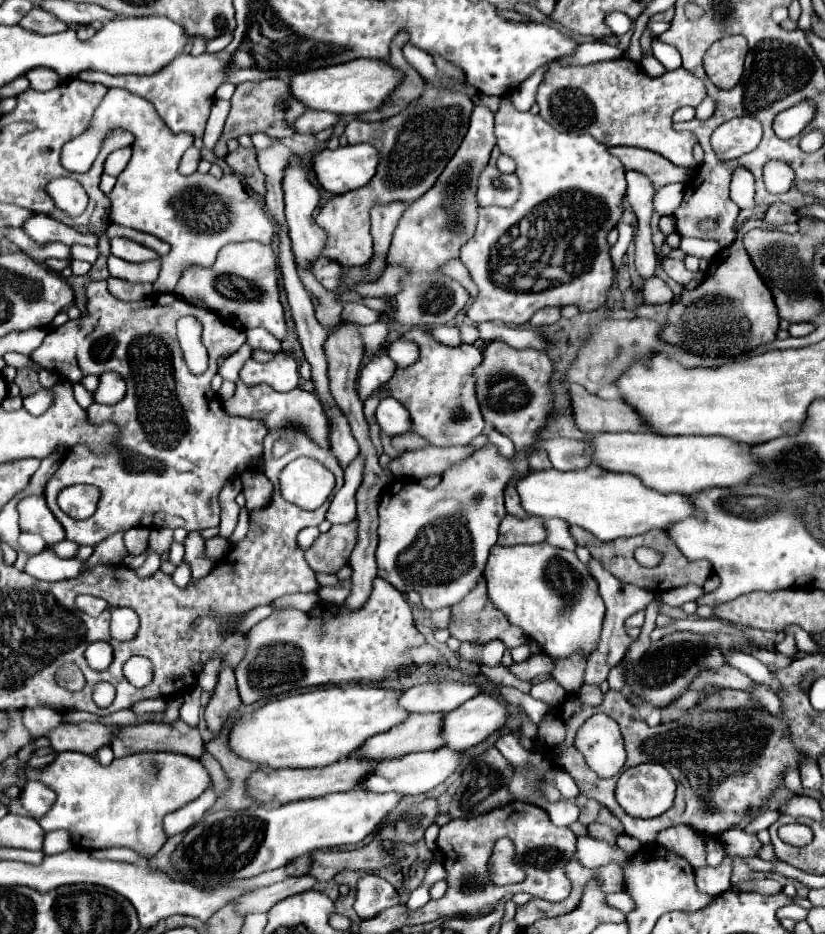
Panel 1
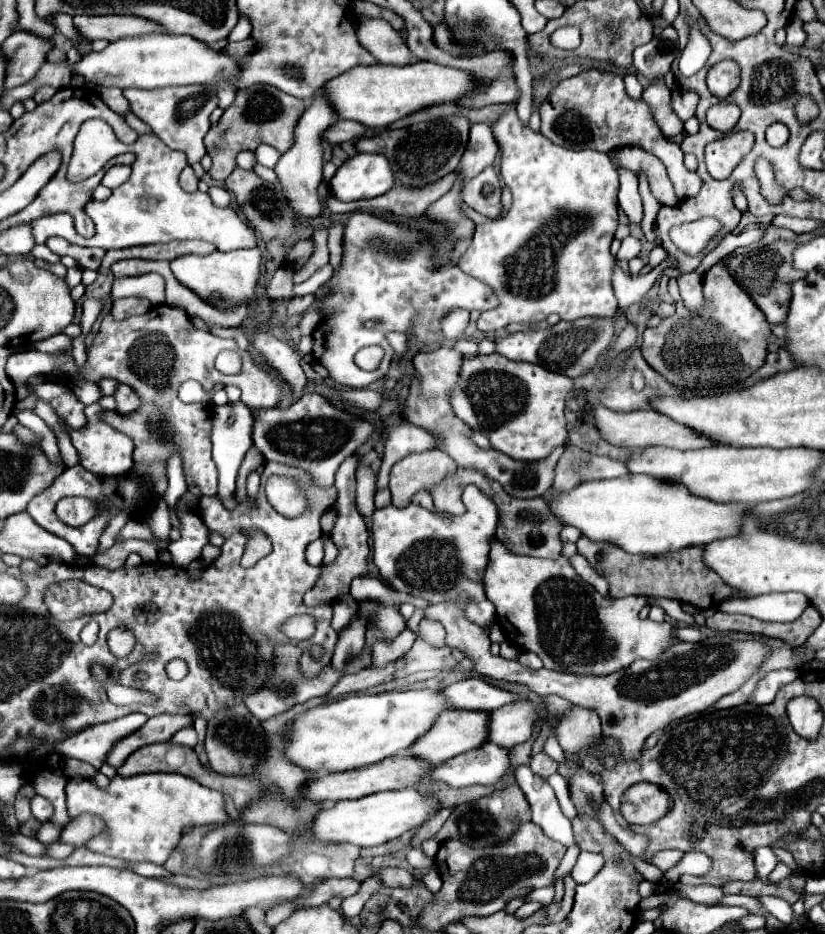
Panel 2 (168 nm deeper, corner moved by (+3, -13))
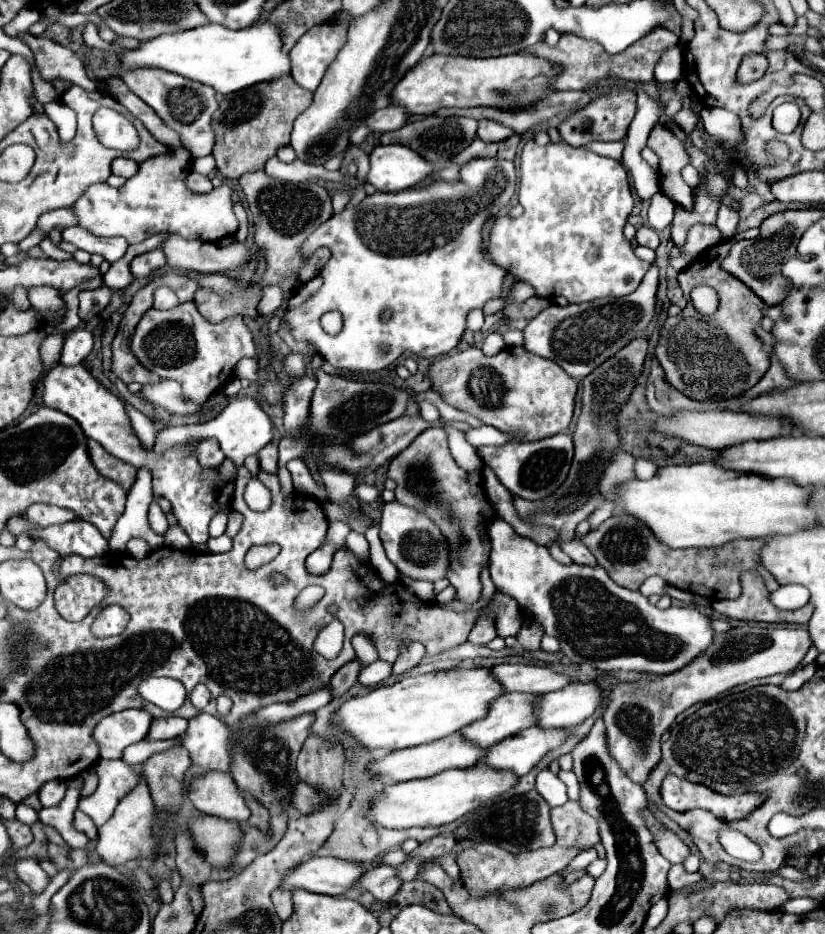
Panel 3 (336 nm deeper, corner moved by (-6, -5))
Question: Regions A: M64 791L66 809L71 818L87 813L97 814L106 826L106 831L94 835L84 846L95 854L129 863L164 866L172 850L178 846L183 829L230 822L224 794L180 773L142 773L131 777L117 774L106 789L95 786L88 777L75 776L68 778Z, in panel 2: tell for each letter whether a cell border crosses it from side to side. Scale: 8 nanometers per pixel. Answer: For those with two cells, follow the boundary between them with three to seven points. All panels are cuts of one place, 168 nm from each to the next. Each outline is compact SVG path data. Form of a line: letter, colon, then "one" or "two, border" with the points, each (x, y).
A: one

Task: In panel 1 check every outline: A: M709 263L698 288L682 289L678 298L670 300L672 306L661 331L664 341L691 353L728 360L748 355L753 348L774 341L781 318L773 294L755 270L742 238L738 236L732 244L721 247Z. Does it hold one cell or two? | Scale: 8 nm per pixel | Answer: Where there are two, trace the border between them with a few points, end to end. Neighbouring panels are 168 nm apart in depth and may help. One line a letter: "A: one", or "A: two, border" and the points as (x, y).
A: one

